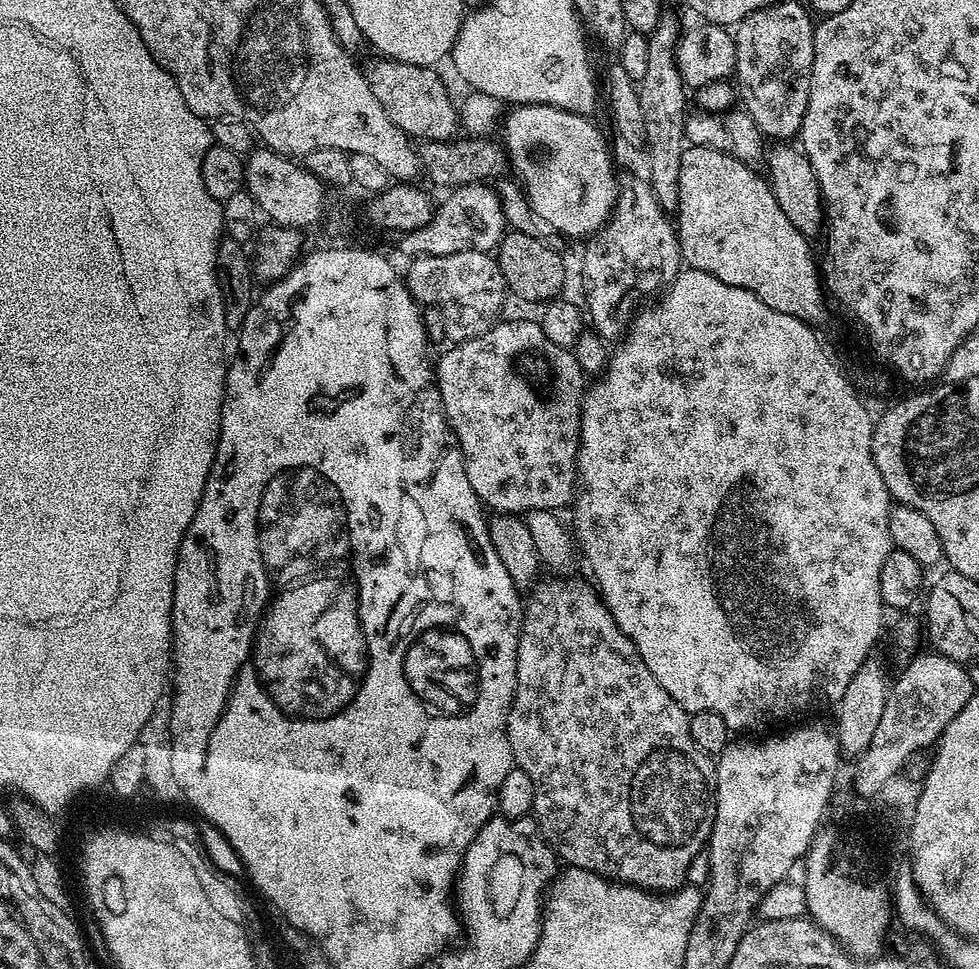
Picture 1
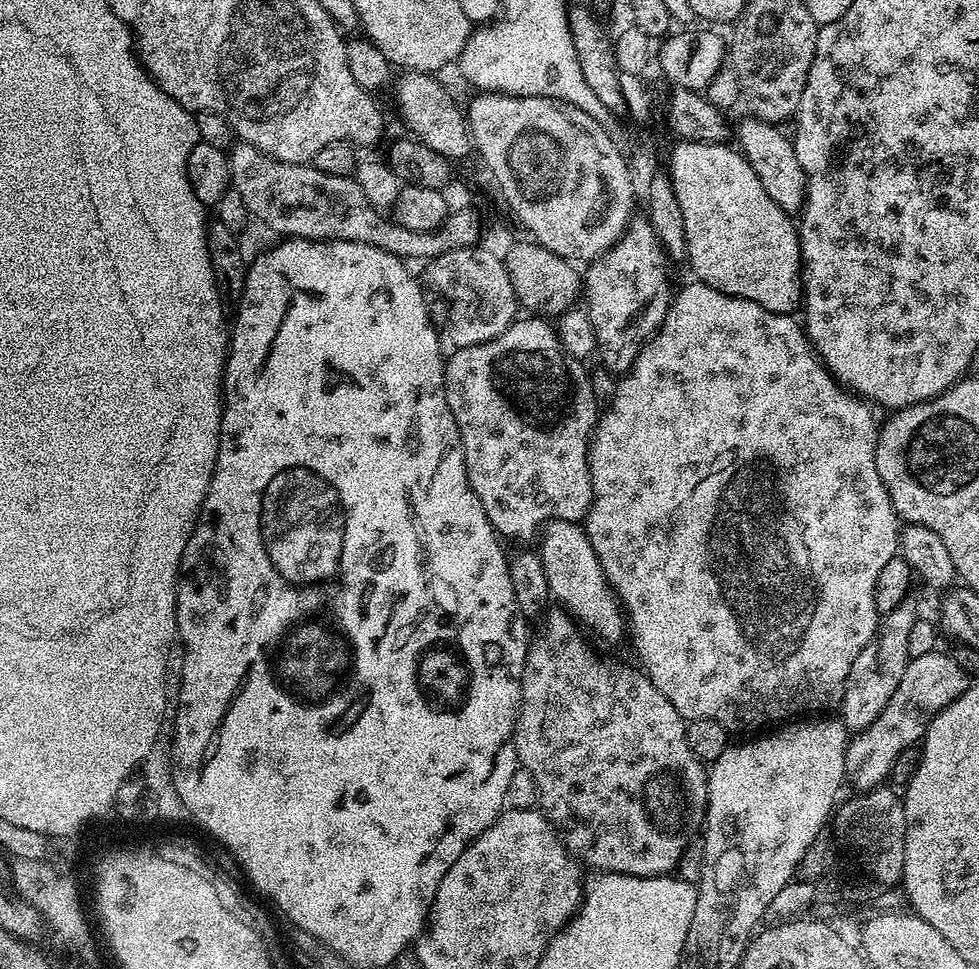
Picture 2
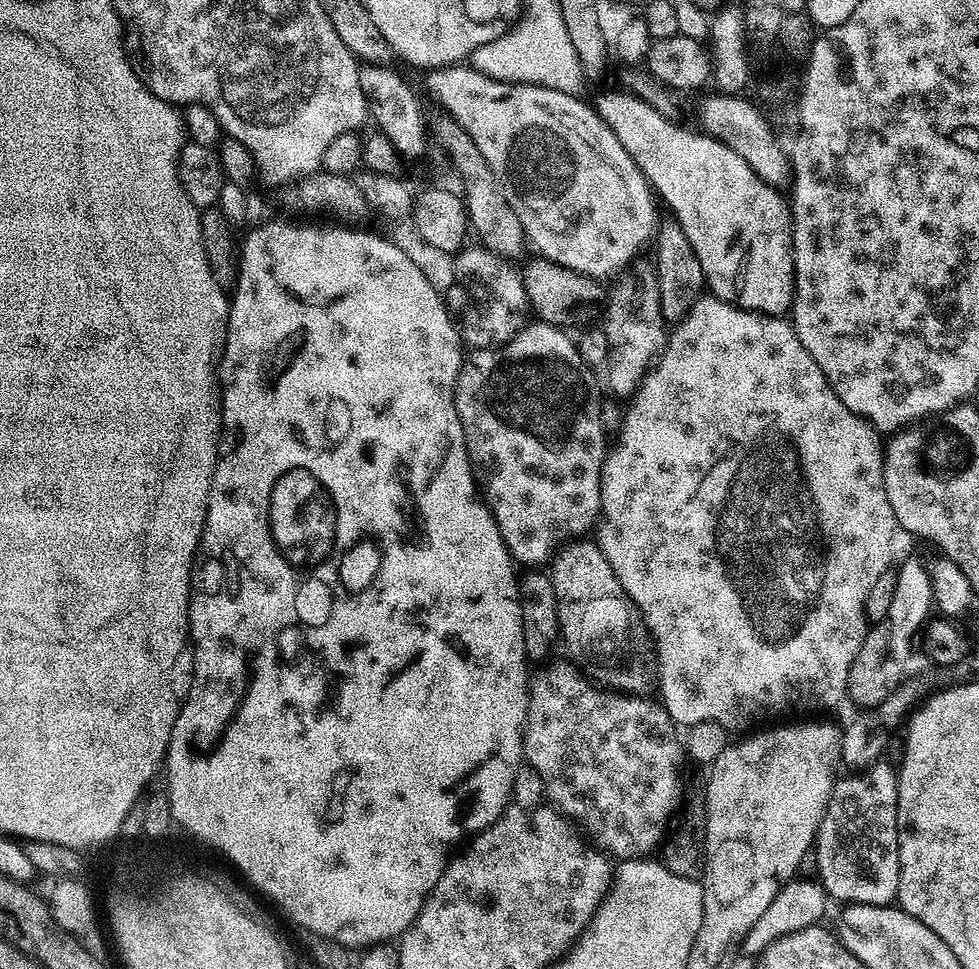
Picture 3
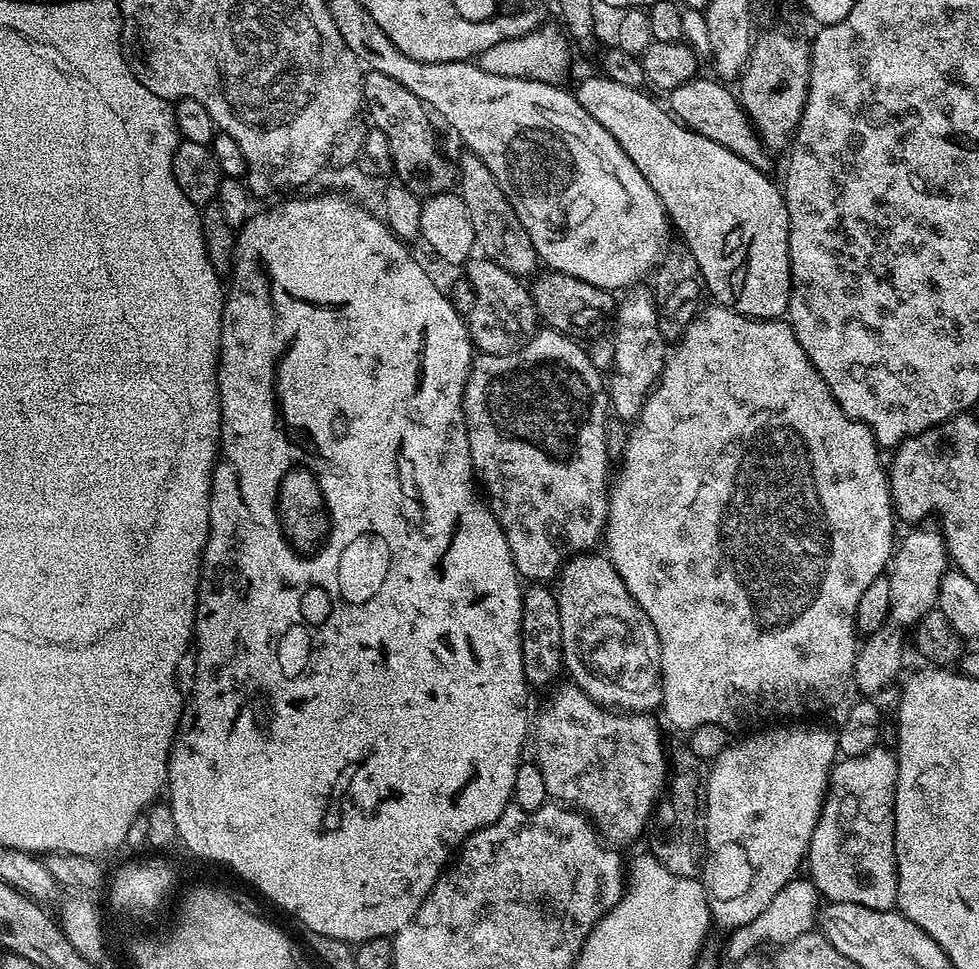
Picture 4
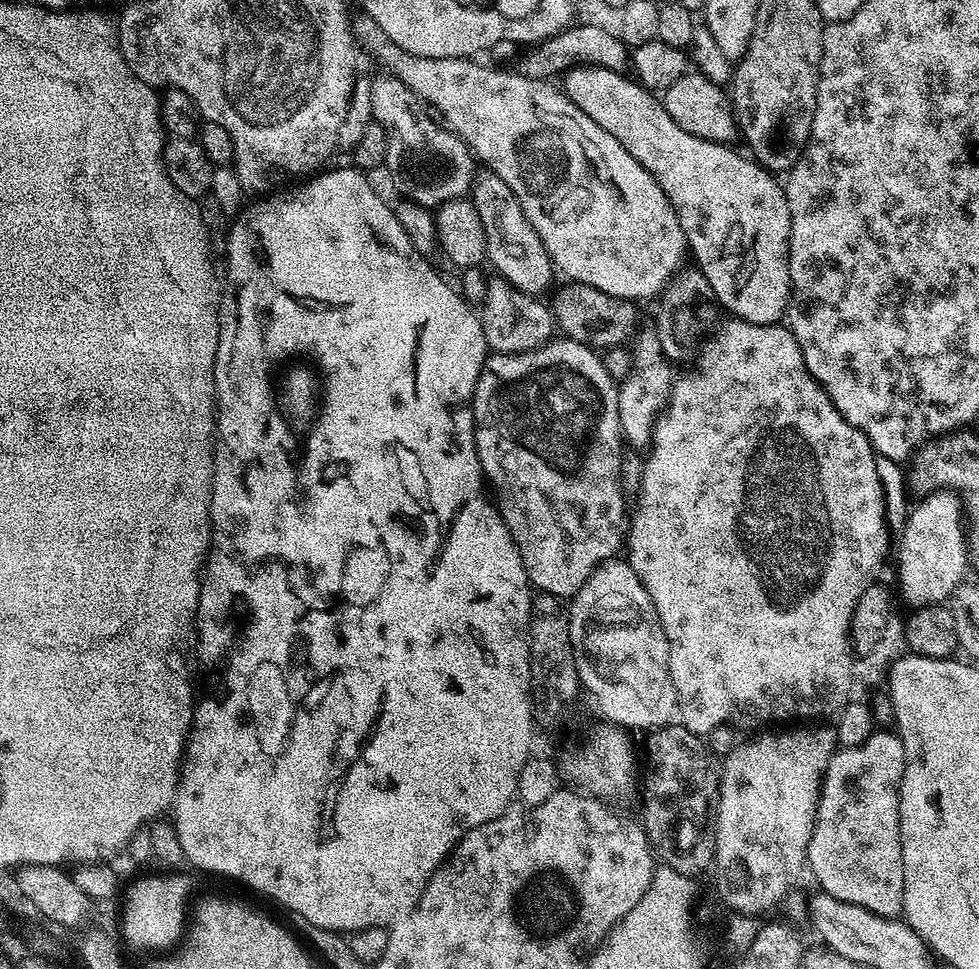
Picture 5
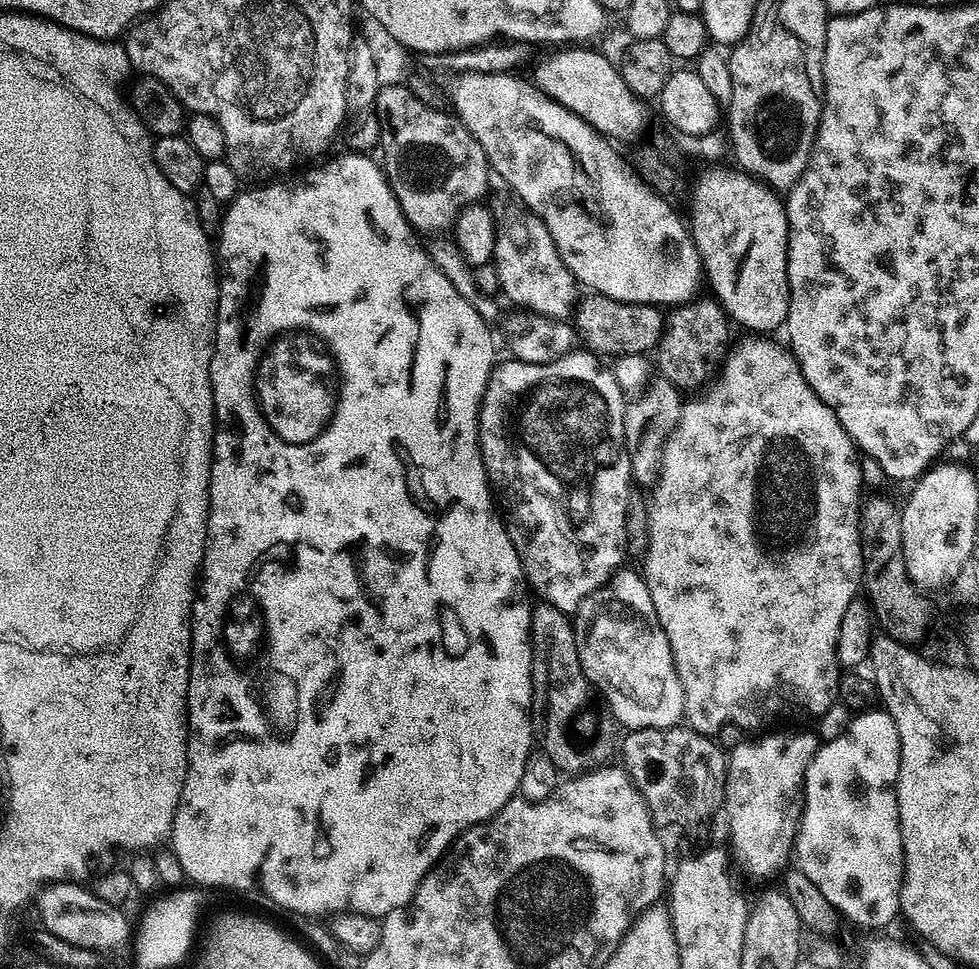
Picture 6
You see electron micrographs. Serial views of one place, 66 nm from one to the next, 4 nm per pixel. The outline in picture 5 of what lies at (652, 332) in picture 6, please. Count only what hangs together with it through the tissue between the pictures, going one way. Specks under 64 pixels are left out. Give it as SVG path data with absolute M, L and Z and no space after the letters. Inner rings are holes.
M568 282L565 283L565 285L566 285L565 288L558 289L559 287L557 287L555 289L555 292L557 291L556 297L554 297L553 300L550 300L550 307L552 309L552 319L554 321L555 327L559 329L559 331L561 328L561 330L564 331L561 333L563 333L563 335L567 337L567 339L576 340L579 344L587 344L588 347L593 350L609 350L612 348L618 348L627 345L629 341L631 341L633 337L637 335L638 327L636 328L636 323L639 322L640 316L638 313L636 313L637 305L633 303L633 301L623 300L622 298L618 298L617 296L611 296L610 294L606 294L602 290L598 290L594 286L586 286L585 284L577 284L575 282Z

